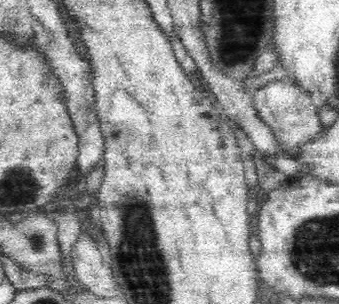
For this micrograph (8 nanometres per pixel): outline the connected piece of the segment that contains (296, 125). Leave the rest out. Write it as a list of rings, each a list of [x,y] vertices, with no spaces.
[[[288,76],[282,77],[281,80],[274,80],[274,82],[262,86],[260,90],[256,90],[252,103],[254,103],[254,109],[262,123],[273,131],[277,142],[288,147],[296,146],[300,142],[308,142],[322,130],[318,100],[314,95],[306,93],[306,90]]]

